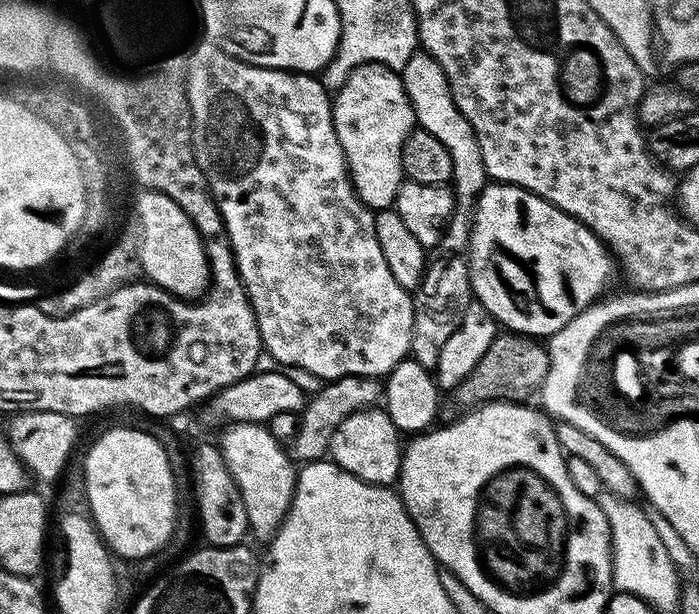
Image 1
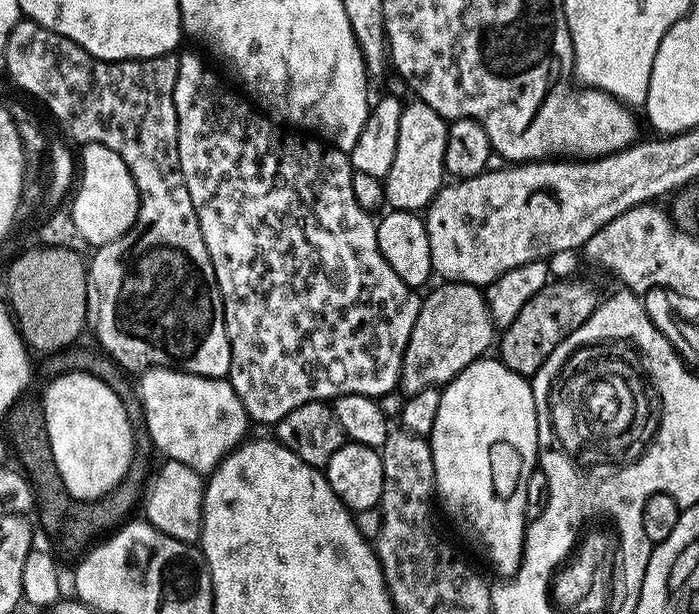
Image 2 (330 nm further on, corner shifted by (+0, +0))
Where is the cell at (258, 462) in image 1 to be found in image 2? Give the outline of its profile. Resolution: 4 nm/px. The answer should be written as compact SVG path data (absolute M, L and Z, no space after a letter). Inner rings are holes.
M149 368L138 376L138 391L144 404L146 426L155 451L169 460L177 460L190 470L201 474L210 474L220 465L226 456L239 448L249 435L248 411L242 406L238 394L234 394L232 384L227 378L215 380L205 376L195 376L189 372L177 372L175 368Z

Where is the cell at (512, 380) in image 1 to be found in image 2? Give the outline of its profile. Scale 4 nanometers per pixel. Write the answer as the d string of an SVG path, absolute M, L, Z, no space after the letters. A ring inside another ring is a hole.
M555 280L544 284L542 290L538 290L538 294L534 294L534 298L530 298L530 302L522 306L518 318L514 318L514 322L510 322L510 326L503 329L498 336L499 360L510 370L525 378L531 378L540 369L542 362L550 358L554 346L558 346L558 342L569 339L572 332L578 330L578 326L582 326L582 322L586 322L586 318L590 318L590 314L594 314L594 310L602 304L602 296L596 293L596 288L590 281Z

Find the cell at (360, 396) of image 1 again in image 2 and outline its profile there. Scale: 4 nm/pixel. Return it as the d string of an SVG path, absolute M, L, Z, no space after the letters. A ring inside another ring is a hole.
M440 282L437 285L437 288L428 297L425 295L421 299L416 325L404 351L398 388L405 397L418 394L427 388L440 388L449 384L457 374L466 370L466 366L481 359L487 353L484 351L491 344L493 347L498 340L498 329L488 309L488 297L477 285L455 282Z

